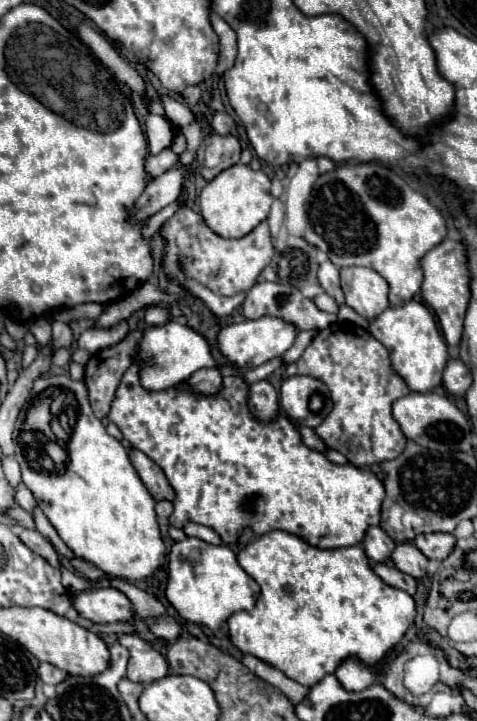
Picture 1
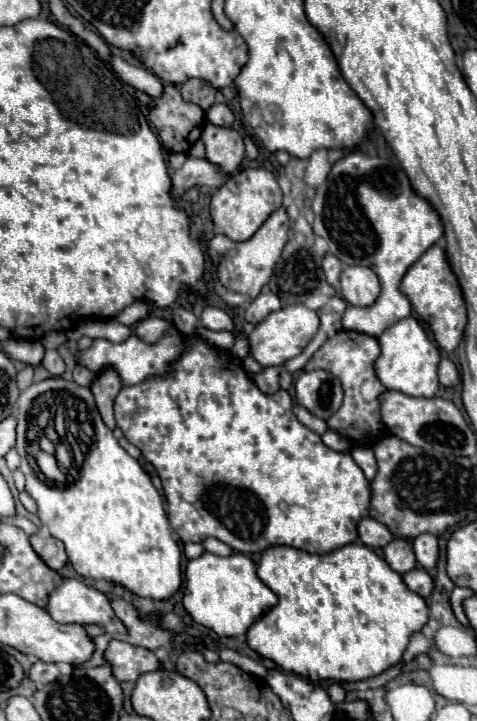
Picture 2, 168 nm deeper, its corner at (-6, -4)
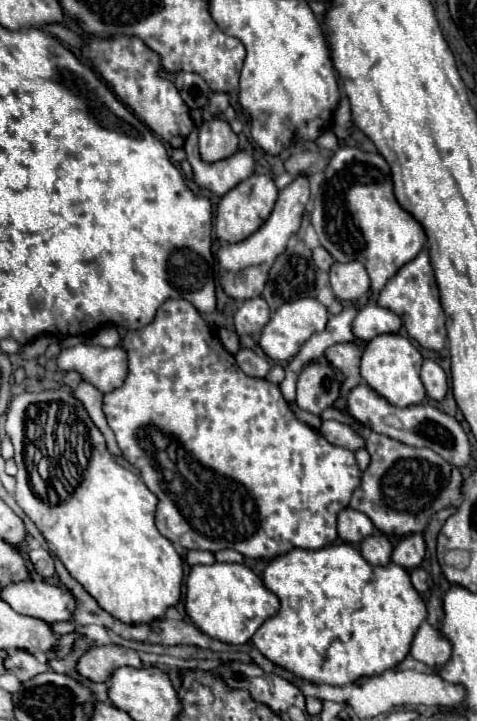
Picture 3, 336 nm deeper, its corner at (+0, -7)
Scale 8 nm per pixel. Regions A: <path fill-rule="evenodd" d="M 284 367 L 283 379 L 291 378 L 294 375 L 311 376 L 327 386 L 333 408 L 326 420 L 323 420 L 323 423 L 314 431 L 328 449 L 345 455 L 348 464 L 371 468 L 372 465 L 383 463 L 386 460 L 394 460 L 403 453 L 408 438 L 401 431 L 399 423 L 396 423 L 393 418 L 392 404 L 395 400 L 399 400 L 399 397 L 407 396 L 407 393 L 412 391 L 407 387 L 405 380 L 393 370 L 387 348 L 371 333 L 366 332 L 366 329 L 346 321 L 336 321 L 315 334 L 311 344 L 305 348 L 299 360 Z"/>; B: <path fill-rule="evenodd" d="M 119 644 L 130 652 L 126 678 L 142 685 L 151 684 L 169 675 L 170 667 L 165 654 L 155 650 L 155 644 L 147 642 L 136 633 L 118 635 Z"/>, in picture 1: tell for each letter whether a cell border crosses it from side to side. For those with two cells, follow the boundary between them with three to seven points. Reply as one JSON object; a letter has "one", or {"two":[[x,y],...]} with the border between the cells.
{"A":"one","B":"one"}

